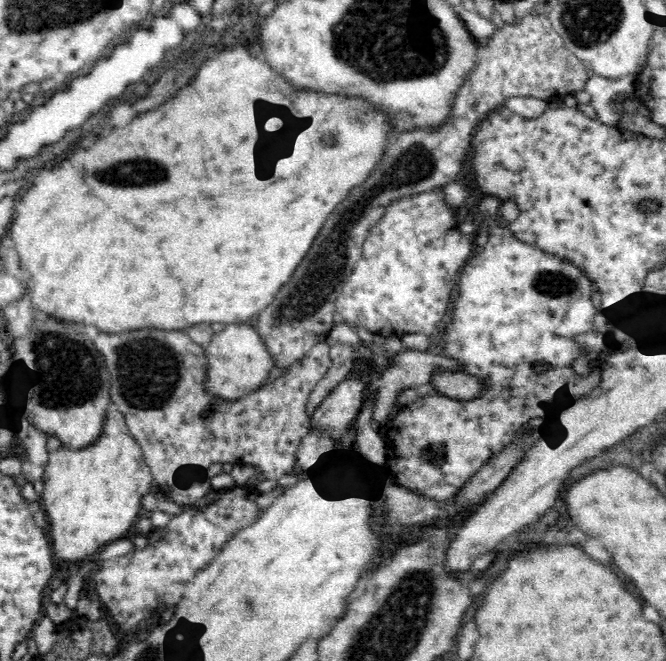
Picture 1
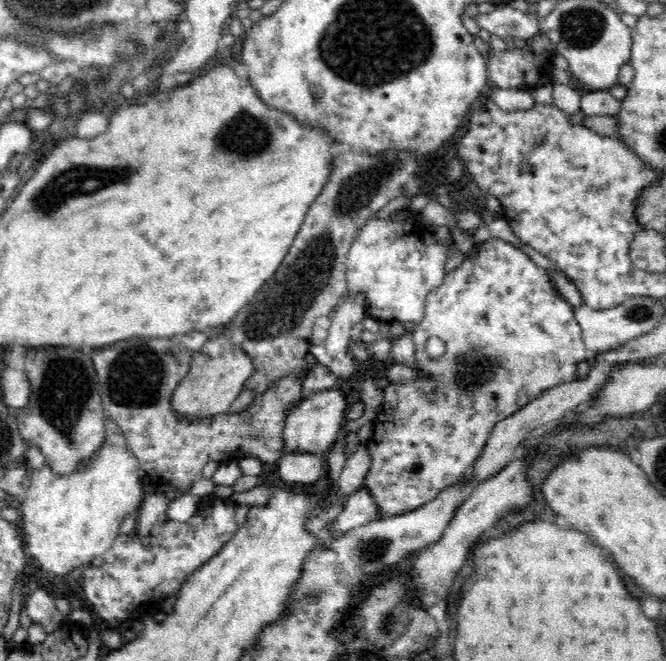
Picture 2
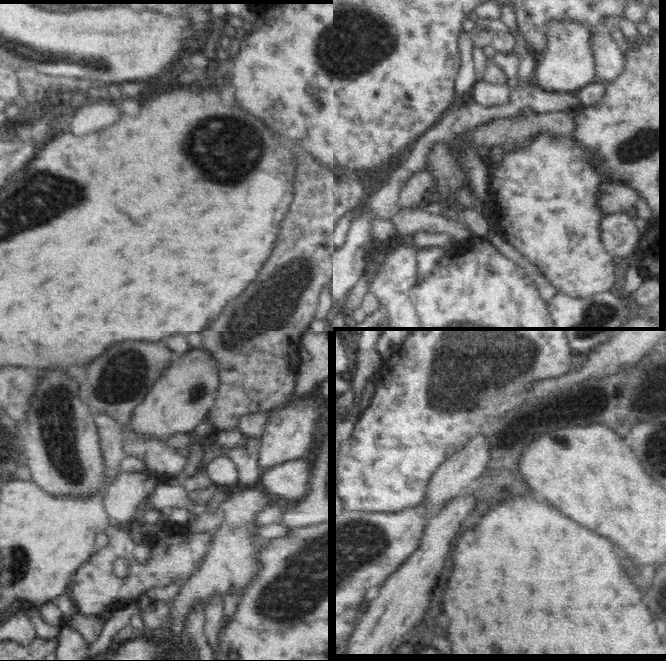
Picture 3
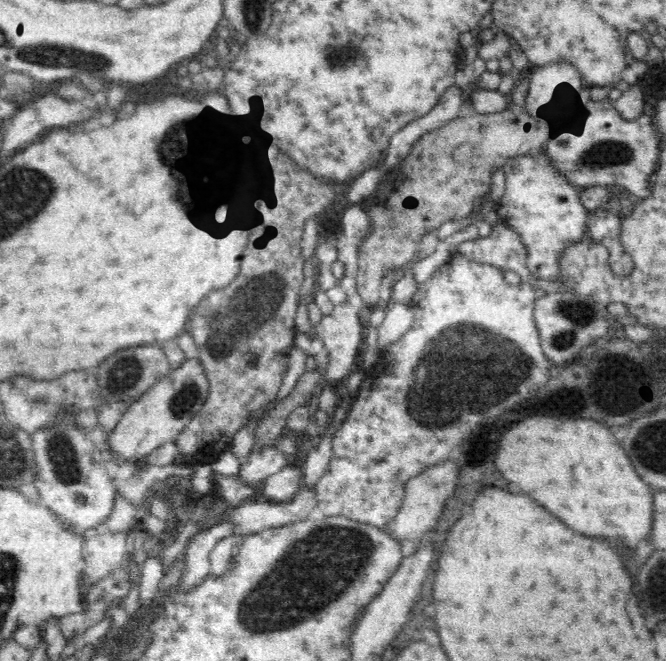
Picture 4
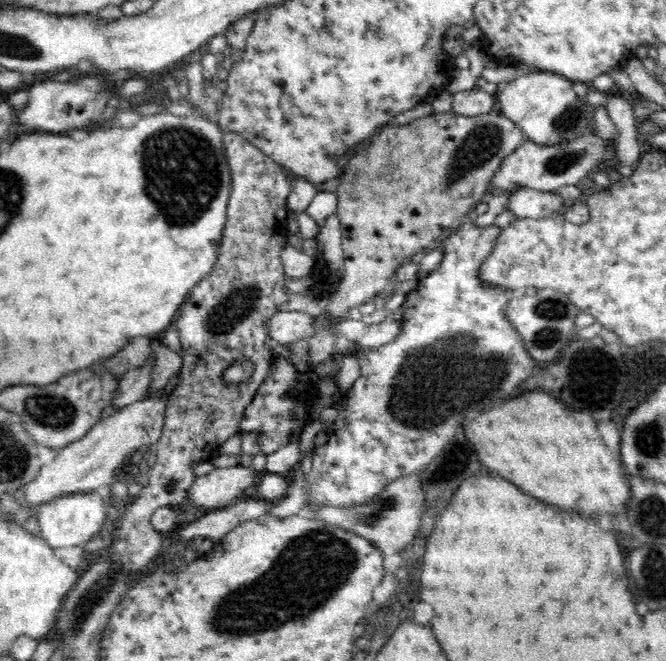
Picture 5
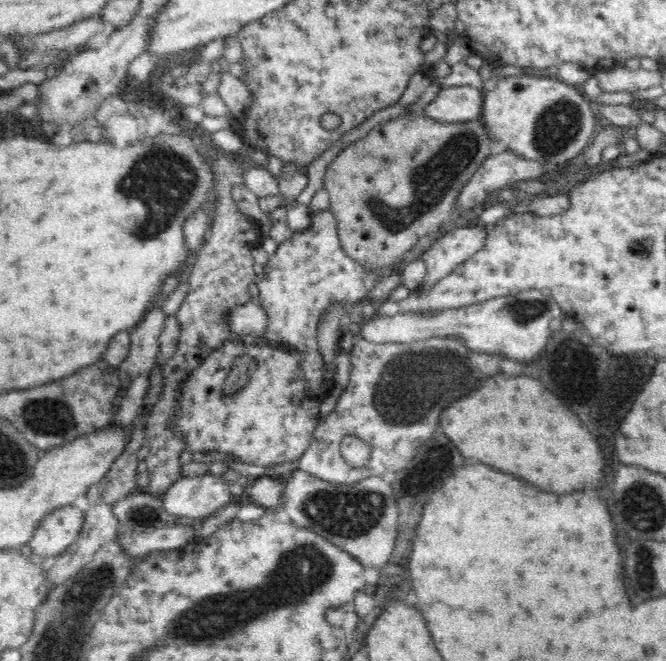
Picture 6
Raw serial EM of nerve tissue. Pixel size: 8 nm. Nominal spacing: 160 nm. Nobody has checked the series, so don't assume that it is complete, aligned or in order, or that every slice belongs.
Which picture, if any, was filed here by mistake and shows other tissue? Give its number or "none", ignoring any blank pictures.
none

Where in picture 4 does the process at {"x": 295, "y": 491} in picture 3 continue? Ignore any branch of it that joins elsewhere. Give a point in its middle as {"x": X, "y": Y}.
{"x": 281, "y": 487}

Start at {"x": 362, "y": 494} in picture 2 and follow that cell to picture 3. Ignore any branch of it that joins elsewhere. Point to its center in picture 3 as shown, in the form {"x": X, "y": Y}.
{"x": 315, "y": 508}

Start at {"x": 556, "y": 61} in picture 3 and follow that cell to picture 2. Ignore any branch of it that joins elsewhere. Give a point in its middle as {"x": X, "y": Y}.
{"x": 589, "y": 34}

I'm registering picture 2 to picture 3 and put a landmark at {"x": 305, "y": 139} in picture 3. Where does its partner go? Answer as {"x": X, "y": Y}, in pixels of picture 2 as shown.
{"x": 305, "y": 136}

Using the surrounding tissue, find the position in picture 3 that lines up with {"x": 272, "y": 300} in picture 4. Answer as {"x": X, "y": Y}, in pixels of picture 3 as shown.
{"x": 272, "y": 303}

